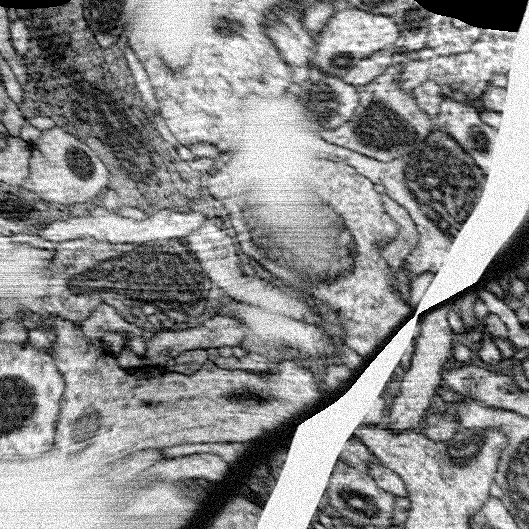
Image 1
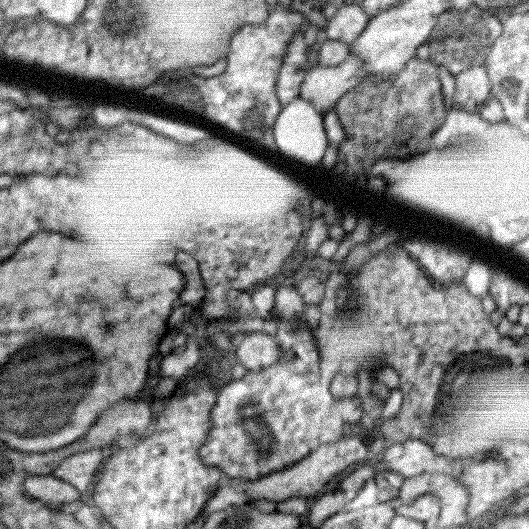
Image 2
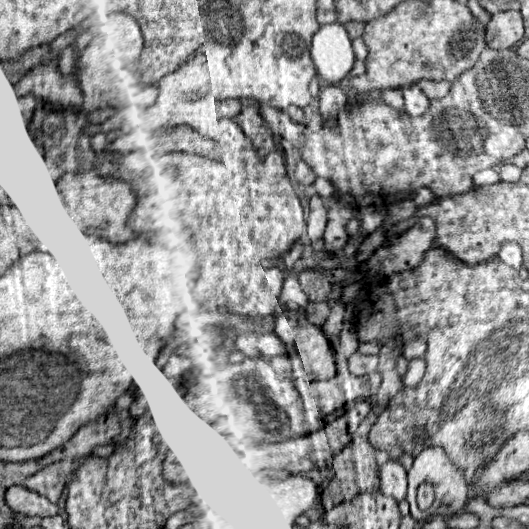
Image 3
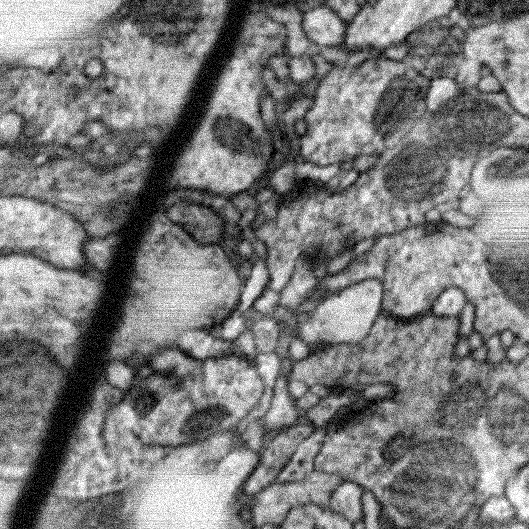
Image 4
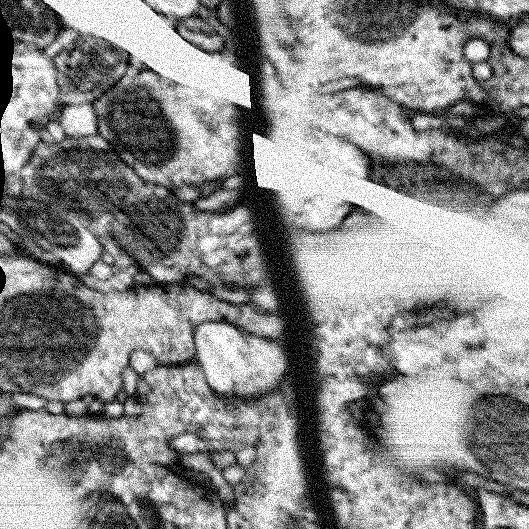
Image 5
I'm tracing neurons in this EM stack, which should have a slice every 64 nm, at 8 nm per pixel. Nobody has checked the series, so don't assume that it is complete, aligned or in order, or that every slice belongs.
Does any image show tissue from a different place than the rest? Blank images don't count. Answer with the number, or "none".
1

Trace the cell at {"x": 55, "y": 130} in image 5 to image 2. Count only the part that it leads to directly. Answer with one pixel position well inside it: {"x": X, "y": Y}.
{"x": 493, "y": 112}

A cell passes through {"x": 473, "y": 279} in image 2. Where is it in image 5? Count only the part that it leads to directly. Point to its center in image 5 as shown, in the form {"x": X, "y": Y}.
{"x": 139, "y": 361}

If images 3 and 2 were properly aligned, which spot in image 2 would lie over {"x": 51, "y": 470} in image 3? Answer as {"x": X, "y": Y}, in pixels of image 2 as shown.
{"x": 73, "y": 460}

